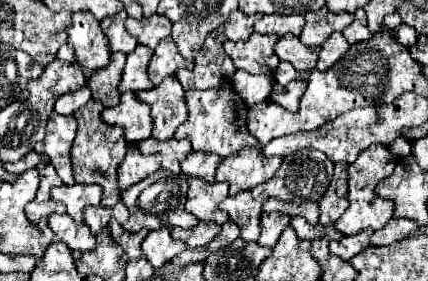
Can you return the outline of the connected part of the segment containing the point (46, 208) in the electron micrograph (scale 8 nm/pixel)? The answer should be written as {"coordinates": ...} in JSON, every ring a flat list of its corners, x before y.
{"coordinates":[[31,201,27,207,25,207,25,215,31,223,39,223,41,217,49,217,51,213,57,211,57,203,55,201,47,201,47,203,37,203,37,201]]}

